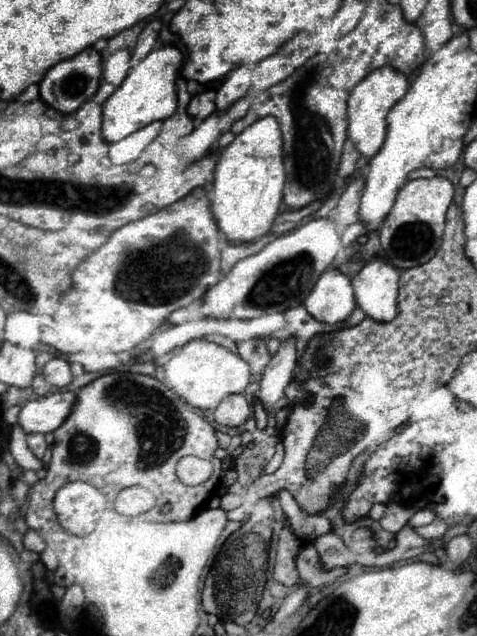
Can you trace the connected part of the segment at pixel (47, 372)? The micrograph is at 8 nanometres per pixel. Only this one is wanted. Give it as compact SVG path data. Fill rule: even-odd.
M56 357L56 359L48 361L46 367L42 369L42 375L44 375L46 383L50 383L52 387L66 387L72 381L70 365L62 357Z

